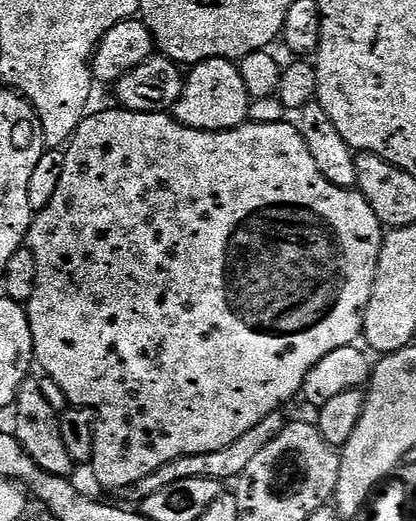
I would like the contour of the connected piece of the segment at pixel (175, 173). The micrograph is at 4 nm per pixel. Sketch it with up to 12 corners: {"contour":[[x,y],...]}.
{"contour":[[89,113],[35,365],[127,491],[363,335],[299,129]]}

